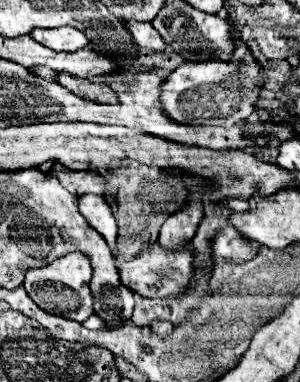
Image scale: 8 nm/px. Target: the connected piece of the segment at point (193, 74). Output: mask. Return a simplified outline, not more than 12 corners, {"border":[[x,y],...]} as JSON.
{"border":[[233,26],[232,61],[184,61],[162,83],[164,113],[188,125],[248,119],[264,87]]}

